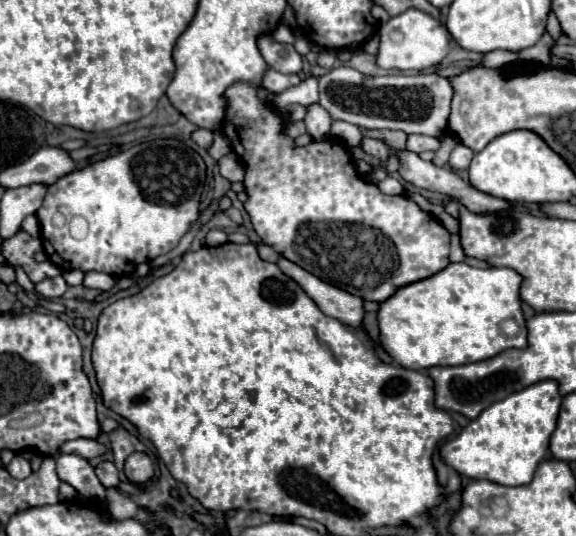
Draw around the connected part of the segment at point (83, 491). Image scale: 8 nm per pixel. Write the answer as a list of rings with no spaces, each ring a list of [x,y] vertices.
[[[58,455],[56,473],[62,481],[70,483],[78,493],[92,501],[104,501],[104,487],[98,481],[94,467],[78,455]]]

